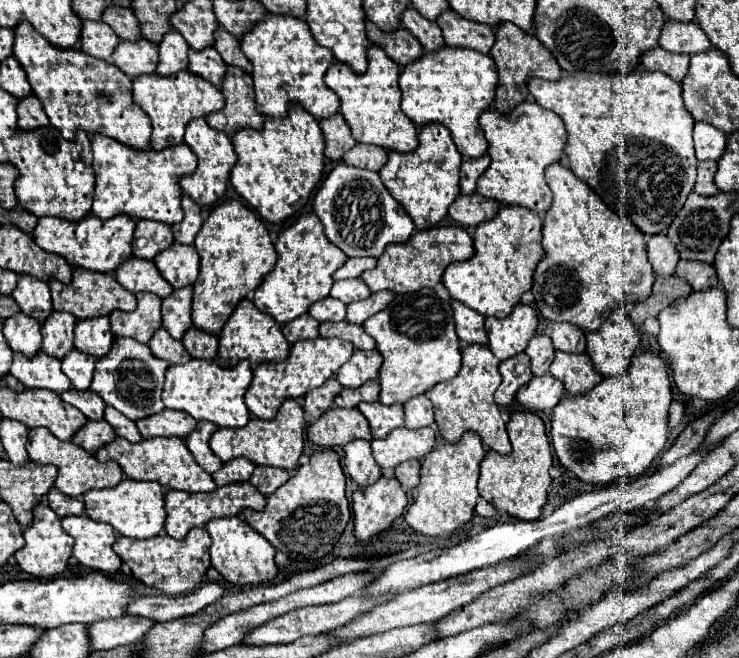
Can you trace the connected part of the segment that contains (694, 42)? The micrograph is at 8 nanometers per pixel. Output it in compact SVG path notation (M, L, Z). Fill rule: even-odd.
M668 20L662 26L658 44L664 50L680 54L696 54L712 48L708 36L696 22L674 22L674 20Z

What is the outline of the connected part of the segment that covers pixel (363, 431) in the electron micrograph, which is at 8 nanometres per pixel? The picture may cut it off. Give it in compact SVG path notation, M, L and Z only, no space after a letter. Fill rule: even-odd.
M328 408L306 430L308 440L322 448L346 446L352 438L372 440L368 420L358 408Z

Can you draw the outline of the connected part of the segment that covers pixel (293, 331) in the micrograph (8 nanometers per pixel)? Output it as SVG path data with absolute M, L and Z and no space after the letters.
M302 314L294 320L290 320L286 326L282 326L282 334L290 344L306 338L316 338L318 336L318 322L312 320L310 314Z

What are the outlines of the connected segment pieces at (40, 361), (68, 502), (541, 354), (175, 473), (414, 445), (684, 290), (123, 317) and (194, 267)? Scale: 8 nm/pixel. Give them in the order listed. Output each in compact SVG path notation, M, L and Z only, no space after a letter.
M16 352L10 374L16 376L26 388L48 388L58 394L68 390L72 384L60 368L60 358L46 352L36 352L32 358Z
M52 488L48 494L46 494L46 502L48 506L58 514L58 516L80 516L84 514L84 506L78 498L70 498L66 494L62 494L60 490Z
M534 336L526 348L526 354L530 356L530 368L534 374L546 374L552 358L554 358L554 346L550 336Z
M116 436L110 444L104 444L98 452L96 458L100 462L106 460L116 460L124 474L134 480L156 480L166 488L174 490L184 490L184 492L212 492L216 488L214 480L210 474L204 474L196 462L192 462L192 454L188 454L188 448L184 446L182 438L176 436L158 436L158 438L146 438L140 442L128 442L126 438Z
M406 426L394 428L386 438L372 440L372 452L380 468L396 468L408 458L424 458L436 444L432 428L410 430Z
M670 274L670 276L666 276L666 278L658 276L658 278L654 280L652 294L650 294L646 300L634 304L634 308L630 310L632 322L634 322L636 326L642 326L642 322L644 322L646 318L658 316L658 312L660 312L664 306L668 306L672 300L676 300L676 298L680 298L680 296L688 296L690 290L692 290L692 288L688 286L688 282L686 282L684 278L678 278L676 274Z
M140 292L136 294L138 306L134 312L114 310L110 314L112 334L114 336L132 336L140 342L148 342L158 326L162 326L160 320L160 298L152 292Z
M174 242L168 250L162 250L154 258L154 264L158 266L164 280L172 284L172 288L180 288L194 284L200 268L200 258L194 246Z

